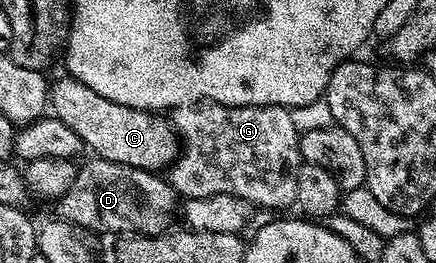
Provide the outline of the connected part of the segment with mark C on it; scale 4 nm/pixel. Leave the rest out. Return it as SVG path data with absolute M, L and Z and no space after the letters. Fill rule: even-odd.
M72 77L64 78L50 86L49 107L56 119L63 121L63 125L67 125L67 129L75 129L82 144L88 150L90 147L96 158L131 165L154 173L164 172L173 166L173 162L177 160L179 154L179 136L177 130L173 128L172 122L164 114L140 111L134 107L119 105L115 101L107 101L107 97L99 97L99 93L95 93L95 89L87 89L87 85L83 85L83 81Z

